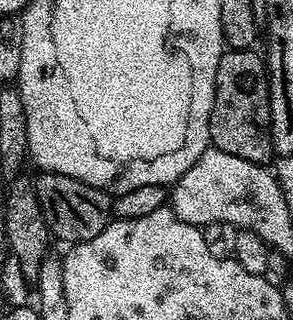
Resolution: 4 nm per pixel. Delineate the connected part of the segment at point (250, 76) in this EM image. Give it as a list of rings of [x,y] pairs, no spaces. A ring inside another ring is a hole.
[[[236,48],[223,51],[220,66],[216,66],[216,90],[210,115],[210,142],[224,154],[236,154],[244,162],[256,162],[266,166],[274,159],[274,143],[270,137],[270,74],[265,59],[257,51]]]

